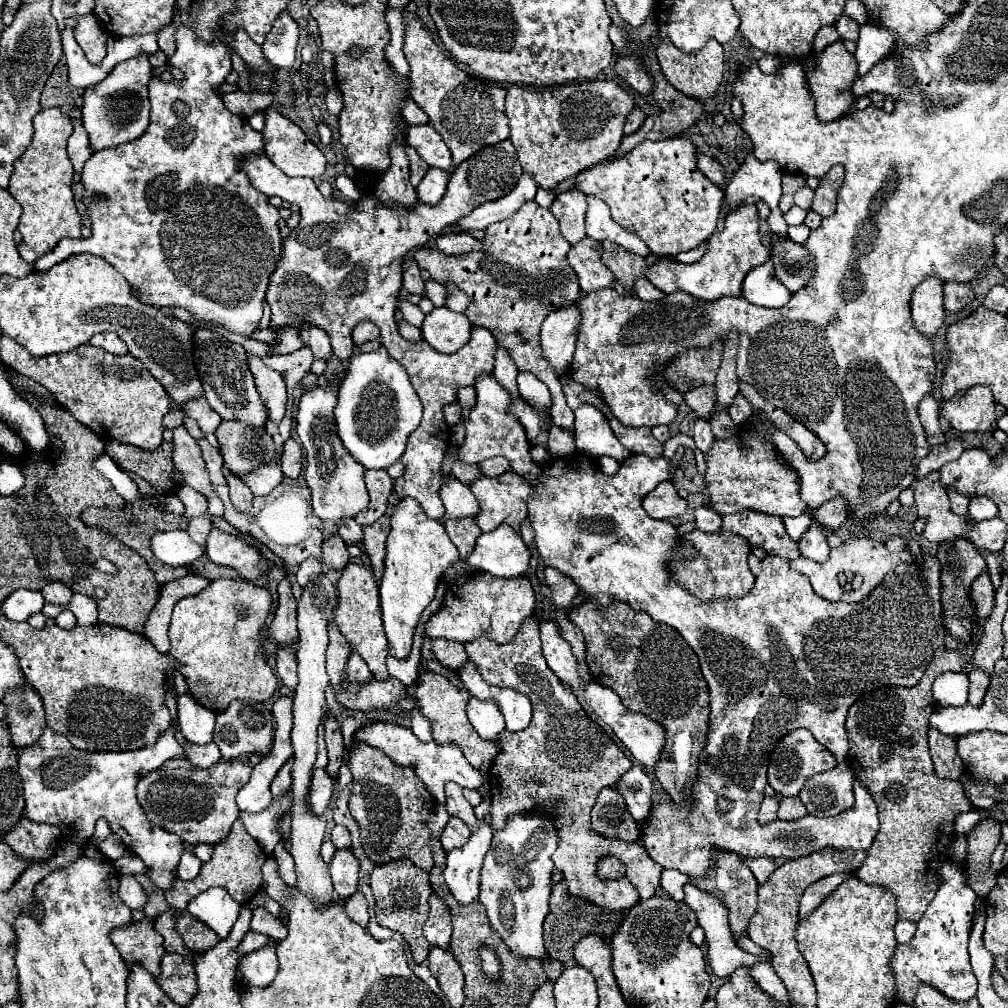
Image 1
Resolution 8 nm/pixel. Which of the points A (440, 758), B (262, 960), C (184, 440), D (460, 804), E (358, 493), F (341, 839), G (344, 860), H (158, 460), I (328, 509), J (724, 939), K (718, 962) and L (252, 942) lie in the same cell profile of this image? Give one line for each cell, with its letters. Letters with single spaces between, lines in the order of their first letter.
A
B
C
D
E I
F
G
H
J K
L

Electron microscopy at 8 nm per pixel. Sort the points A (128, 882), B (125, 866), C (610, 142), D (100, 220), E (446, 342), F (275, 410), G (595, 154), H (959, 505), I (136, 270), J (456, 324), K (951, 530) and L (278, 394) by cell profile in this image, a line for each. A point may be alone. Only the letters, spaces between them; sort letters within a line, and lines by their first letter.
A
B
C G
D I
E J
F L
H
K

